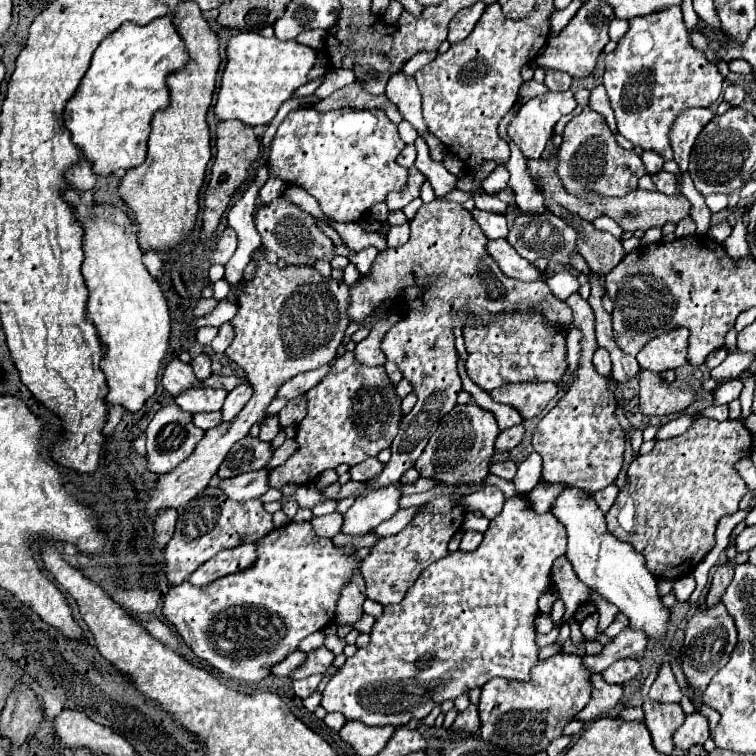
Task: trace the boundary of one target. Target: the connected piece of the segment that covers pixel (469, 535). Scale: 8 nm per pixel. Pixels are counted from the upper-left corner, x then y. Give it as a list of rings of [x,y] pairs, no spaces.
[[[466,531],[464,537],[462,537],[462,543],[460,543],[460,549],[462,551],[474,551],[478,549],[478,545],[482,543],[482,533],[476,533],[476,531]]]

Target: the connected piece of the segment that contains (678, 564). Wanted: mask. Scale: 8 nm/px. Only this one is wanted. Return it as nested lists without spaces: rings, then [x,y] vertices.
[[[698,415],[692,427],[672,439],[656,441],[648,455],[638,455],[628,467],[628,483],[620,489],[614,505],[606,513],[608,531],[626,543],[632,543],[638,553],[646,557],[648,571],[656,579],[676,581],[694,571],[694,567],[714,547],[714,531],[724,515],[738,511],[740,499],[748,493],[744,479],[736,473],[734,465],[752,451],[750,431],[740,421],[714,421]]]

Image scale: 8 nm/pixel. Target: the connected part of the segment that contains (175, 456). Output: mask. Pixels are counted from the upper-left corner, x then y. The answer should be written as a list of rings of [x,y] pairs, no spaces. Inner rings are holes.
[[[176,403],[160,409],[154,419],[150,421],[148,429],[146,429],[146,465],[148,471],[160,475],[160,473],[168,473],[168,469],[174,469],[180,461],[184,461],[192,449],[196,447],[196,443],[200,441],[200,437],[204,437],[202,429],[196,429],[192,425],[192,415],[184,413]]]

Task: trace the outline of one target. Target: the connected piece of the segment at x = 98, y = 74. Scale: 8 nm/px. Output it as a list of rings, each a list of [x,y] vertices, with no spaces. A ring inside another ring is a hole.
[[[172,15],[154,19],[152,23],[142,27],[140,25],[132,27],[132,23],[124,23],[120,29],[116,29],[112,35],[108,35],[100,43],[84,79],[80,81],[76,93],[68,99],[62,113],[64,125],[70,131],[74,145],[92,163],[92,171],[96,175],[108,177],[116,171],[128,171],[144,163],[146,143],[150,133],[150,119],[154,117],[156,111],[168,105],[166,77],[170,71],[182,69],[186,61],[188,61],[188,53],[184,49],[184,43],[180,41],[180,35],[176,33],[172,25]]]

